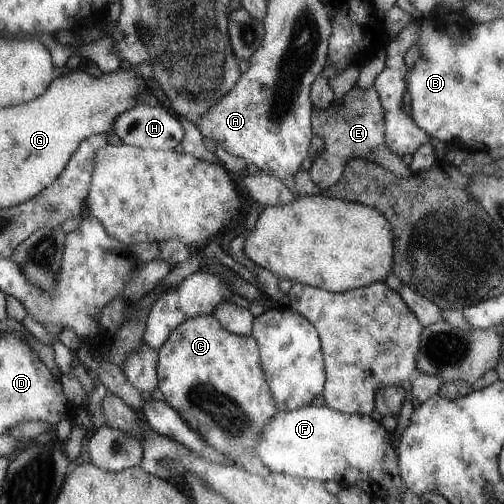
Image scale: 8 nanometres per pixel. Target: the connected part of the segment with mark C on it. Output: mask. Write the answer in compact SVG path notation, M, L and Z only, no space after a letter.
M196 315L175 328L159 348L158 388L206 442L235 463L250 459L265 424L279 411L252 336L228 332L212 315Z

